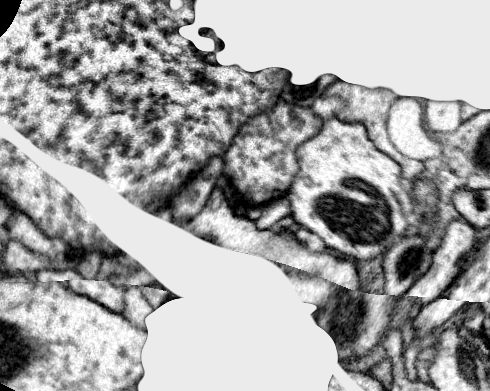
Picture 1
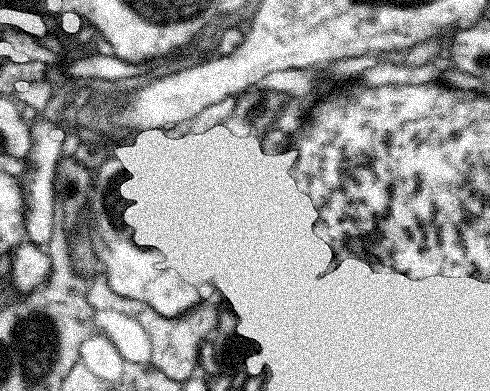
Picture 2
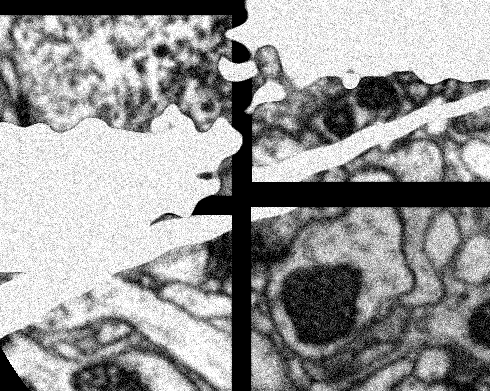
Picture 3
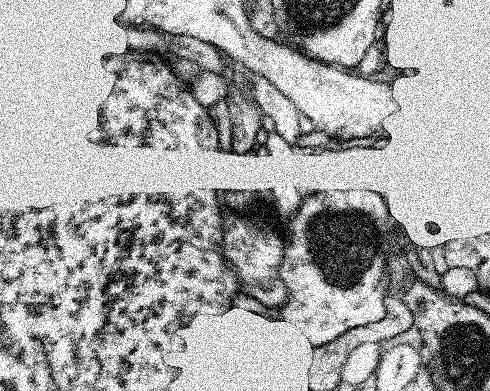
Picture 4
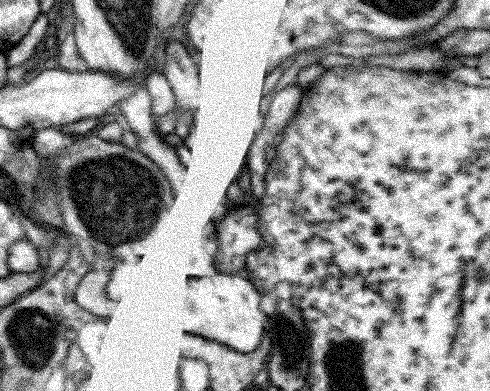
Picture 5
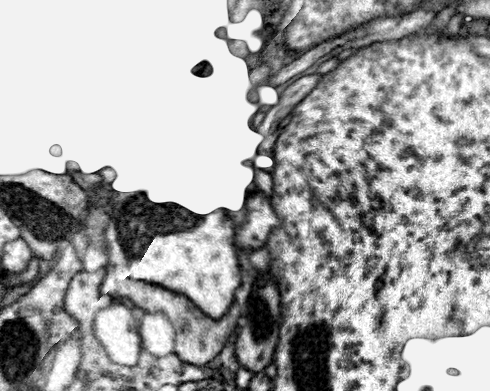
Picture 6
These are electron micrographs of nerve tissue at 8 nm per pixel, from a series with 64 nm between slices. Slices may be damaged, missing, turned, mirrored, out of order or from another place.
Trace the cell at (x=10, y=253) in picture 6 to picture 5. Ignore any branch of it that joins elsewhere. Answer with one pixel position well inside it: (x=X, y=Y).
(x=24, y=258)

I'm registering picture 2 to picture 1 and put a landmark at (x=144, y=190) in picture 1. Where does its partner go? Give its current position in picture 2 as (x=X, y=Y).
(x=321, y=132)

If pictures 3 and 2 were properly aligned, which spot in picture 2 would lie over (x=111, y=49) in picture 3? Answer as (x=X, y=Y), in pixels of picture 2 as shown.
(x=432, y=177)

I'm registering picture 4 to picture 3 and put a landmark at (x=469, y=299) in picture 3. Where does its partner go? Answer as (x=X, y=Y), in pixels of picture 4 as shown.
(x=429, y=343)

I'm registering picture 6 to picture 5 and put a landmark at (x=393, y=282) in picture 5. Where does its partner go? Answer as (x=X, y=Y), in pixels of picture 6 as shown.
(x=393, y=265)

